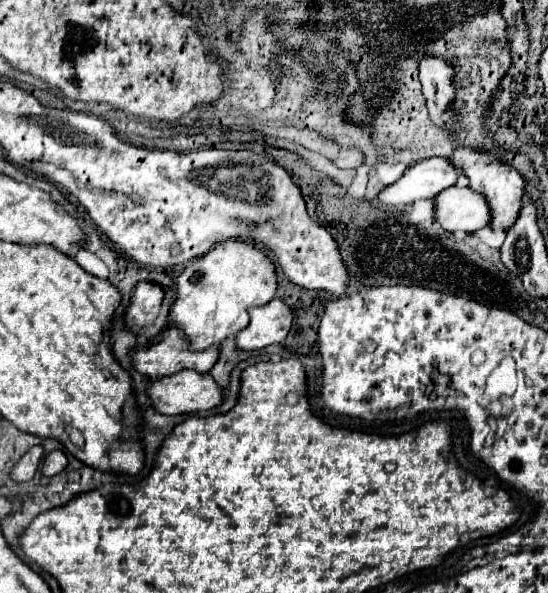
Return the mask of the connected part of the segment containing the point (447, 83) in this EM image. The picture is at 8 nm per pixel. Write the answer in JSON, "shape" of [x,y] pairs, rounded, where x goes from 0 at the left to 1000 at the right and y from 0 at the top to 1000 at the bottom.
{"shape":[[[770,98],[766,101],[766,138],[770,155],[781,169],[781,189],[792,209],[821,206],[821,172],[828,169],[828,118],[818,105],[803,98]]]}

